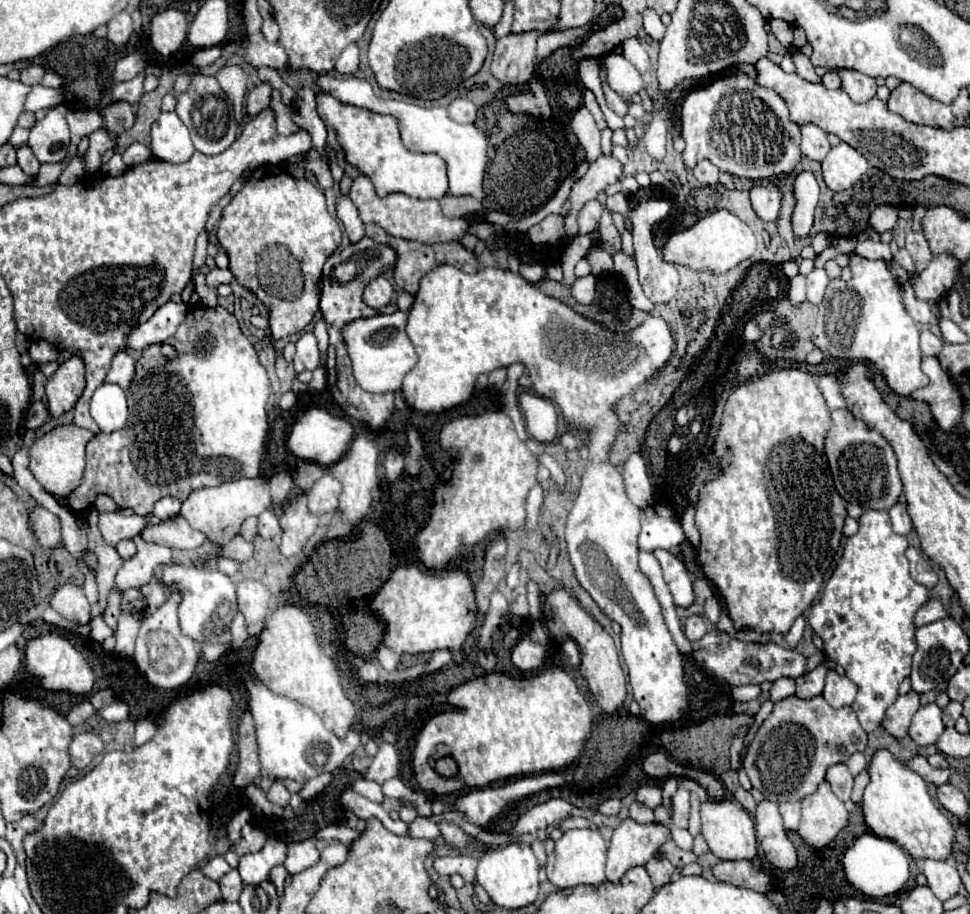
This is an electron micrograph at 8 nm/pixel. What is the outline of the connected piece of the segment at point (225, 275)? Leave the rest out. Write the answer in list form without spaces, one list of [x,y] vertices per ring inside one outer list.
[[[213,269],[209,275],[207,275],[207,285],[209,287],[219,287],[221,283],[231,283],[233,275],[229,269]]]

